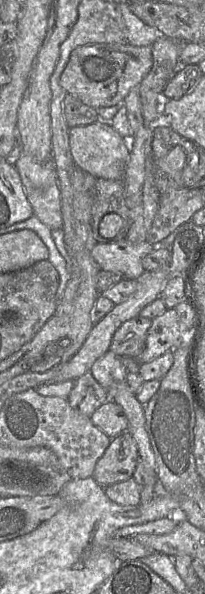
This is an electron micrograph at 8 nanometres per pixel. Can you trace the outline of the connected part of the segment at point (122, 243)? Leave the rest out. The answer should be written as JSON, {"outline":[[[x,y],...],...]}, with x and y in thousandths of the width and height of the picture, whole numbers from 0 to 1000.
{"outline":[[[600,402],[551,409],[473,409],[444,431],[488,455],[571,460],[605,470],[668,471],[707,458],[693,438],[746,419],[751,414],[722,406],[649,409]]]}

